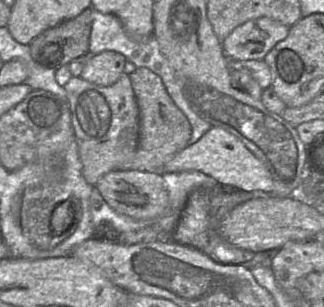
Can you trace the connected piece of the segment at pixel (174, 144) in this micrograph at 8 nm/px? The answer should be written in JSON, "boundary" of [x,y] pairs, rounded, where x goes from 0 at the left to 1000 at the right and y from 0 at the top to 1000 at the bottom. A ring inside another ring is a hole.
{"boundary":[[[417,221],[398,244],[429,352],[429,453],[414,505],[361,554],[435,554],[491,564],[509,531],[583,472],[593,414],[546,349],[497,254],[454,221]]]}

